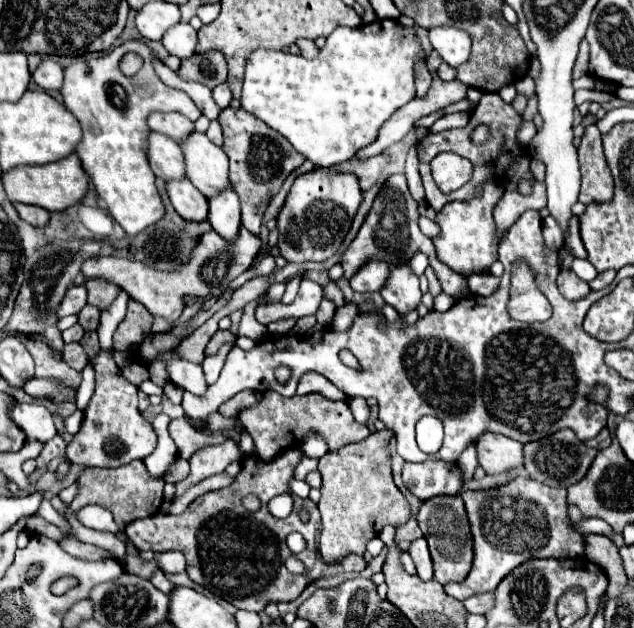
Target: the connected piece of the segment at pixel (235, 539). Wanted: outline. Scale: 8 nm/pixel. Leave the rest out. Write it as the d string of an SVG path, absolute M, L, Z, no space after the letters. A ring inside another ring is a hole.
M298 448L280 454L280 458L274 458L272 462L262 462L256 454L250 454L242 460L242 470L230 486L196 498L188 510L178 516L158 512L148 518L134 520L126 526L126 536L136 544L138 550L152 550L154 554L170 550L182 552L186 556L186 574L190 580L228 600L236 608L252 612L262 612L270 602L296 600L304 588L318 578L332 578L344 572L366 568L364 558L358 554L352 554L332 566L322 562L318 552L320 514L310 498L294 496L294 510L284 520L278 520L268 512L266 504L270 498L282 492L292 494L288 482L294 478L294 466L302 460L302 456L304 452ZM246 494L256 494L260 498L262 506L258 512L250 512L242 506L242 498ZM300 510L308 512L308 522L300 520ZM290 532L300 532L308 542L308 548L298 554L298 558L306 564L306 572L298 576L290 574L284 566L284 560L292 556L286 546L286 536Z

